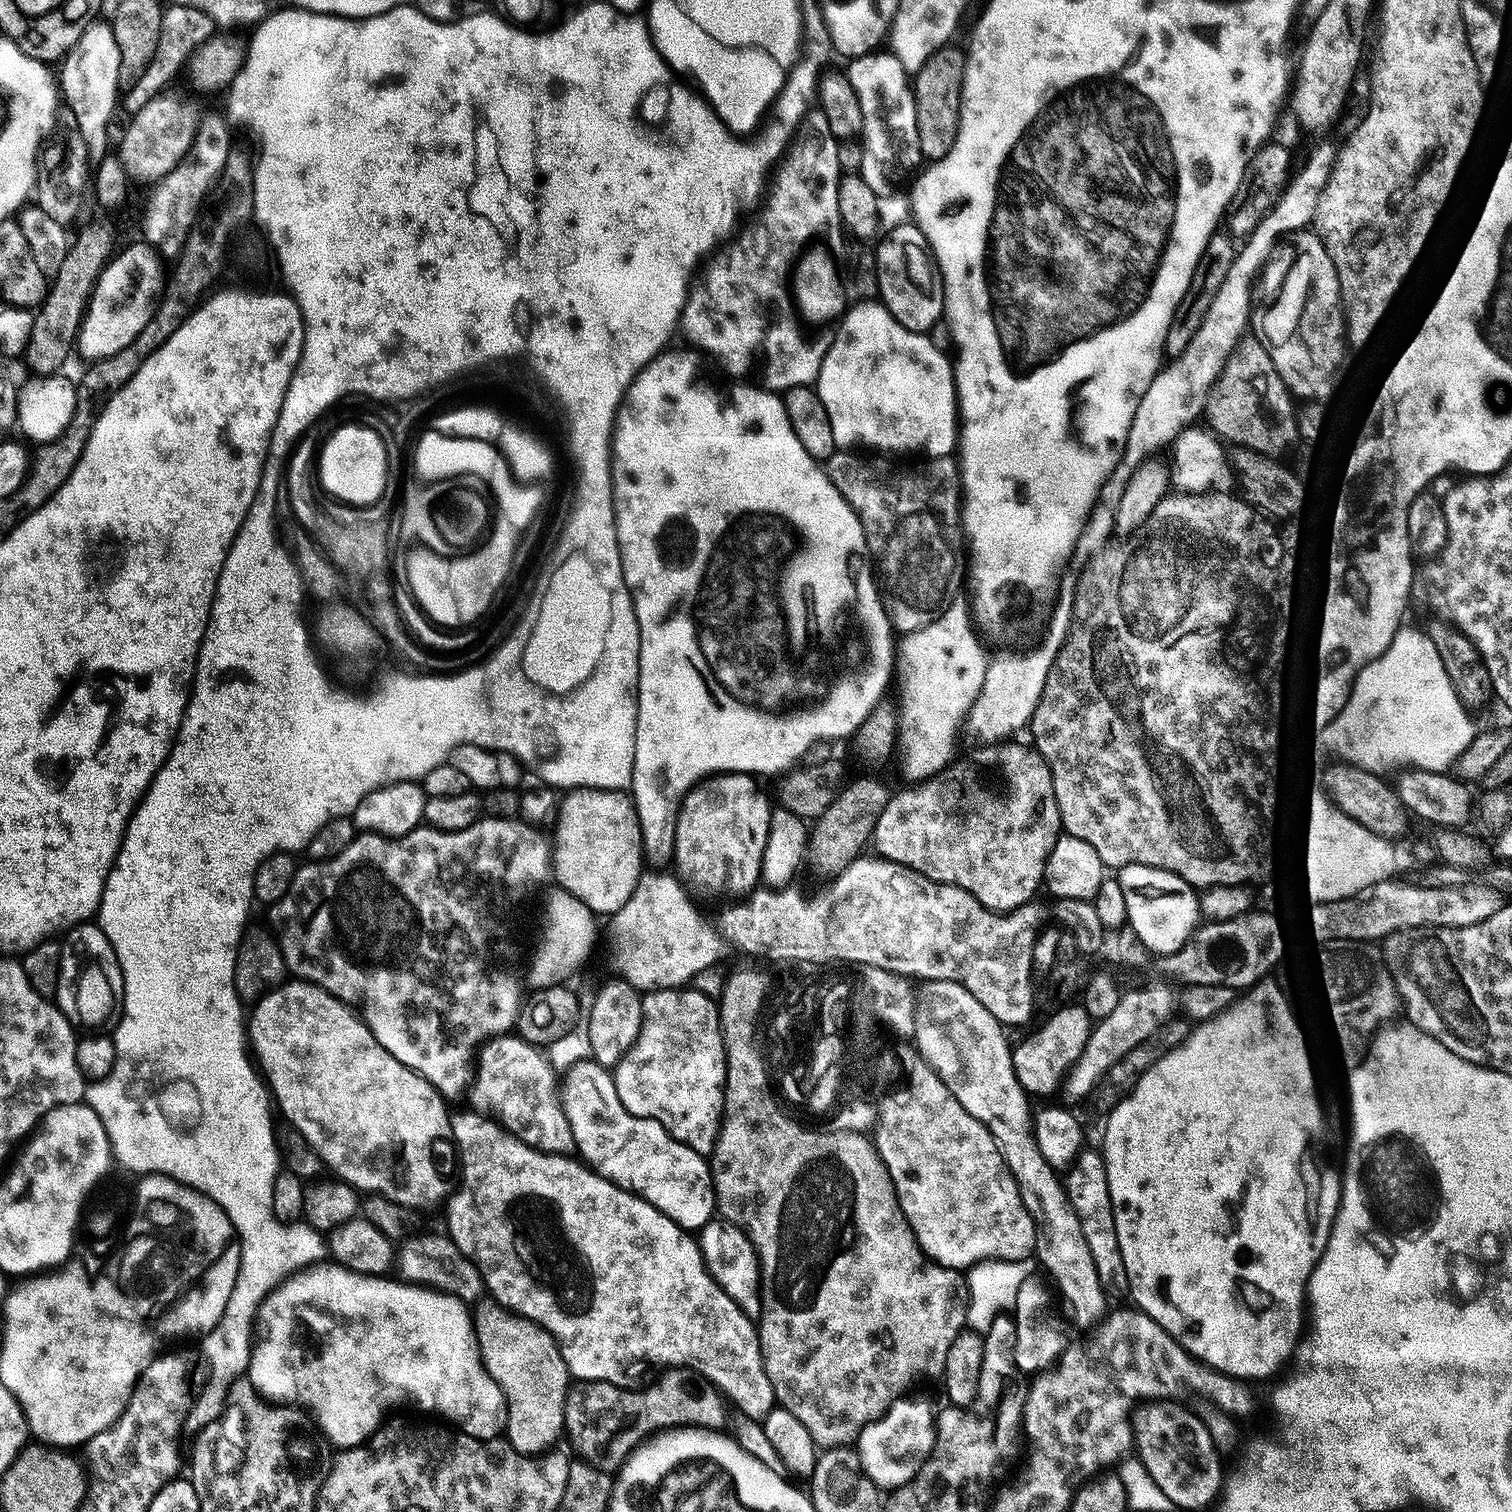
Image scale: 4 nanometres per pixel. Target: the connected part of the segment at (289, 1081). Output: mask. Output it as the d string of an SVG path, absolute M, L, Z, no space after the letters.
M292 978L283 984L276 985L251 1005L250 1015L246 1020L246 1036L250 1041L255 1063L258 1065L259 1071L262 1073L263 1079L274 1097L274 1104L279 1115L281 1112L288 1119L285 1121L300 1132L302 1138L306 1138L306 1142L310 1147L320 1155L320 1161L324 1163L325 1169L331 1170L333 1168L340 1175L337 1177L343 1183L352 1185L361 1193L385 1196L407 1208L425 1210L424 1208L438 1203L440 1199L440 1203L445 1199L444 1180L440 1177L435 1162L432 1161L432 1143L439 1136L447 1137L449 1135L449 1111L444 1110L443 1099L433 1084L426 1082L426 1078L422 1078L414 1070L402 1066L402 1062L398 1062L398 1058L394 1058L394 1054L387 1052L378 1042L378 1038L374 1038L372 1031L365 1026L364 1021L360 1019L353 1009L343 1004L338 998L334 998L326 990L322 990L317 984L310 984L306 980Z

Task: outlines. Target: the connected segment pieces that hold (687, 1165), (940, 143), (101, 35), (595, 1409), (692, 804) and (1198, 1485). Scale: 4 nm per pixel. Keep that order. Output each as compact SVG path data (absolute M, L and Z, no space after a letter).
M590 1058L578 1061L563 1073L560 1105L564 1107L564 1113L570 1122L570 1134L574 1134L575 1151L579 1159L593 1172L650 1202L650 1206L666 1214L666 1218L673 1220L679 1228L699 1230L713 1219L717 1211L716 1191L712 1189L712 1169L709 1161L690 1150L680 1140L675 1140L658 1122L630 1114L618 1098L616 1081L609 1069L601 1067Z
M945 46L935 52L911 81L916 107L916 134L920 155L925 161L940 160L954 146L960 121L960 87L964 81L965 49Z
M111 23L89 24L80 36L79 50L80 57L76 60L76 73L68 80L69 86L76 91L76 97L72 100L72 116L76 119L77 127L81 129L107 129L116 108L118 112L118 97L122 92L120 51Z
M668 1370L665 1373L661 1380L654 1381L641 1392L619 1388L619 1383L610 1380L573 1383L564 1403L564 1431L566 1440L573 1444L575 1455L581 1460L587 1460L598 1470L615 1474L628 1459L628 1453L634 1447L633 1442L643 1441L661 1430L685 1426L707 1430L722 1429L720 1427L723 1426L729 1409L726 1407L725 1397L712 1384L702 1382L695 1392L688 1381L687 1371Z
M729 772L727 774L716 774L711 778L705 778L696 787L692 788L684 799L680 802L680 811L676 814L676 850L674 853L675 867L680 867L690 879L696 884L701 884L704 888L720 888L723 884L728 884L732 880L733 886L740 890L744 886L745 888L751 887L750 885L754 880L759 881L761 879L761 868L763 866L763 850L767 842L768 827L771 824L771 816L773 809L768 808L768 800L760 793L760 788L755 784L757 781L753 779L751 775L742 772Z
M1148 1402L1140 1406L1137 1412L1135 1409L1130 1416L1134 1452L1146 1466L1150 1478L1158 1486L1163 1499L1168 1499L1176 1508L1204 1508L1208 1503L1211 1505L1221 1495L1220 1461L1222 1456L1211 1440L1207 1423L1203 1419L1200 1421L1194 1413L1187 1412L1184 1408L1187 1407L1180 1402Z

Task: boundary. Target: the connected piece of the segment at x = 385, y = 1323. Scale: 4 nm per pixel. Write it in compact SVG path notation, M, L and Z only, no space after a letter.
M330 1262L302 1273L289 1277L270 1295L261 1311L262 1328L264 1324L264 1340L257 1339L252 1350L252 1361L248 1364L247 1377L260 1391L261 1396L281 1404L299 1406L310 1410L310 1415L318 1425L319 1431L326 1437L329 1445L337 1449L356 1448L369 1440L372 1435L385 1423L391 1408L400 1408L403 1404L413 1404L424 1412L433 1412L436 1416L445 1416L449 1425L455 1426L459 1431L470 1434L479 1440L494 1440L502 1432L502 1409L505 1405L504 1395L484 1369L480 1361L480 1347L476 1341L476 1330L473 1317L466 1309L465 1301L456 1296L448 1296L445 1292L429 1290L399 1279L385 1278L384 1276L363 1276L349 1268L341 1268L339 1264Z

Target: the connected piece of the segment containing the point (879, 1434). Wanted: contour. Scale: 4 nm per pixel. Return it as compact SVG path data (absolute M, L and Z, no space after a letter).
M899 1398L889 1405L883 1415L870 1421L854 1442L860 1455L865 1475L877 1489L895 1490L914 1478L914 1474L926 1462L936 1441L936 1417L934 1408L924 1400Z

